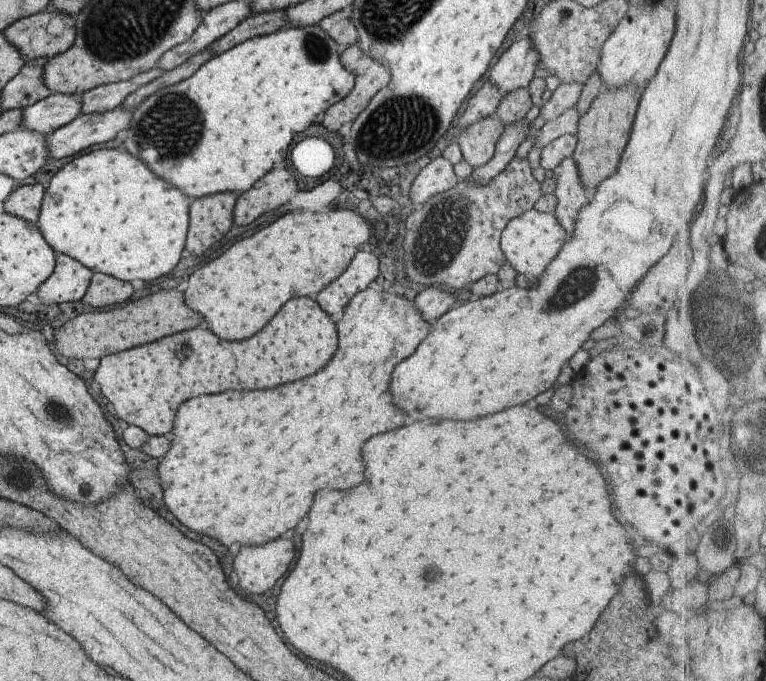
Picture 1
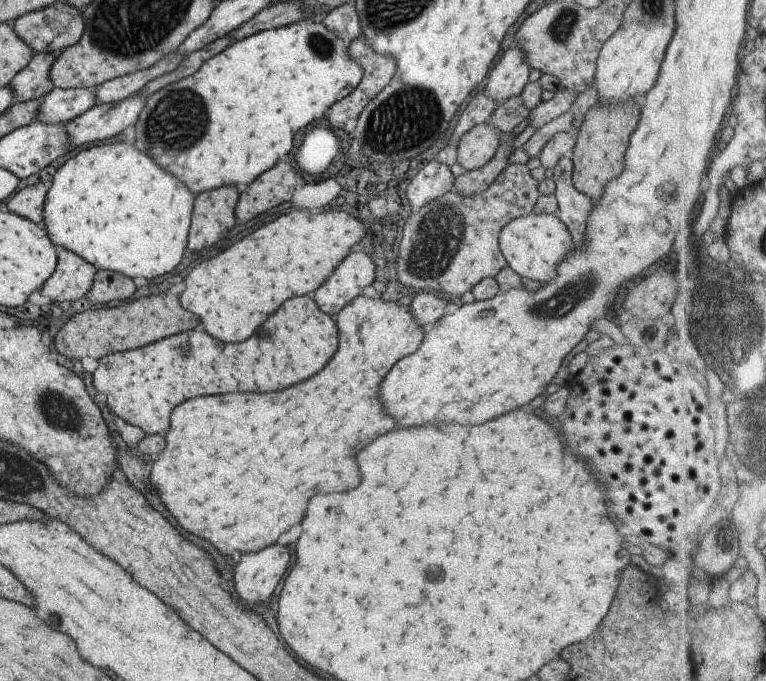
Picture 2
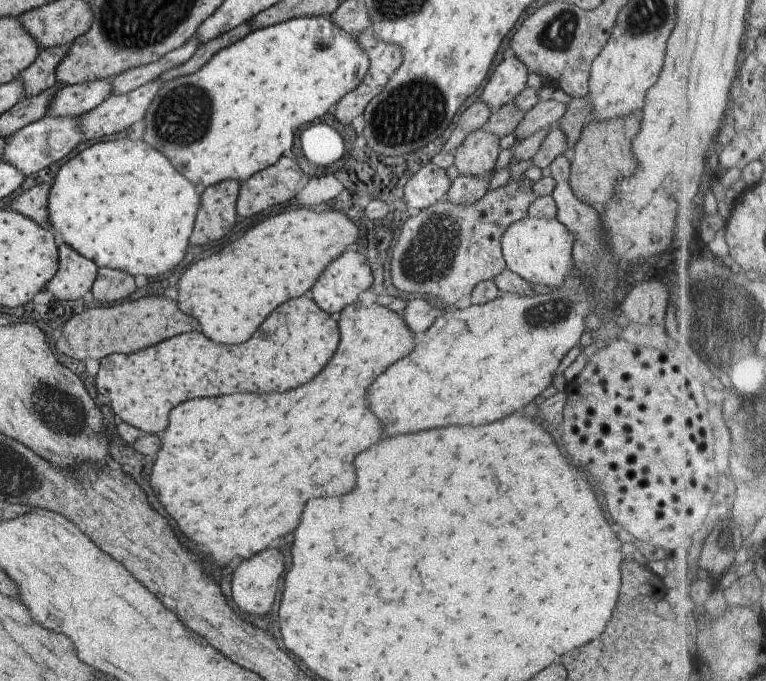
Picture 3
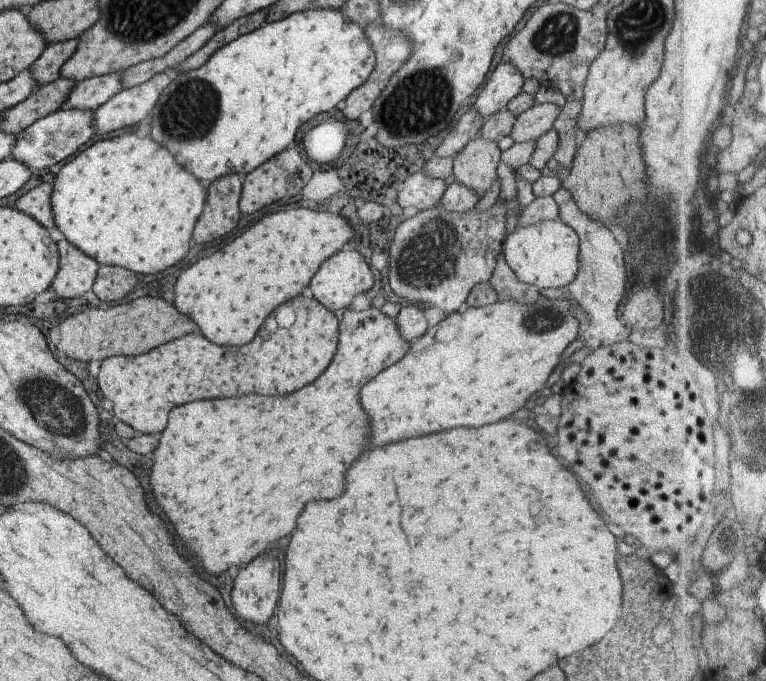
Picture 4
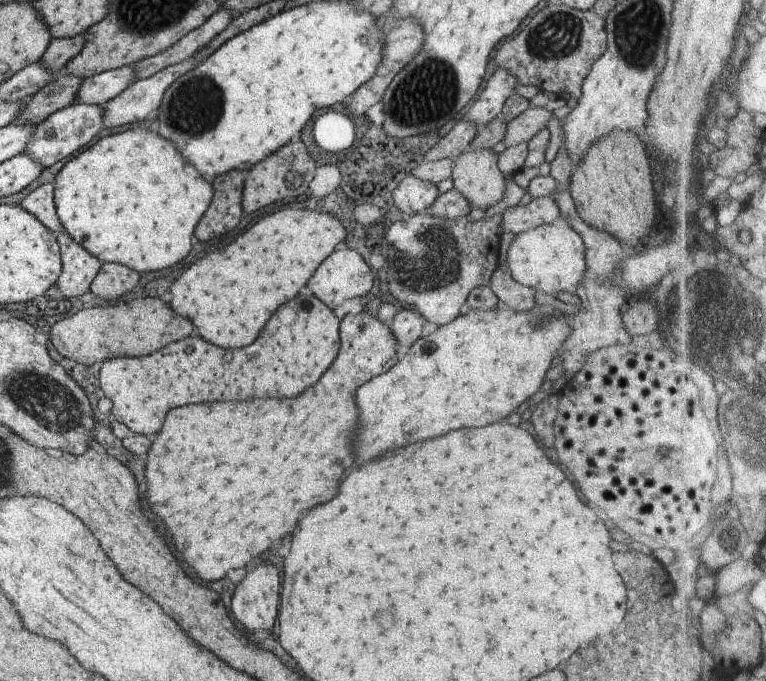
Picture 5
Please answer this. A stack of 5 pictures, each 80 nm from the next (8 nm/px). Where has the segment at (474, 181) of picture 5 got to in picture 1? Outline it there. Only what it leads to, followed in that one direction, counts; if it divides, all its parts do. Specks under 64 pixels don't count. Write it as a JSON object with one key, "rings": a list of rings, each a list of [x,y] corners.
{"rings":[[[497,114],[480,118],[463,127],[457,137],[462,160],[472,168],[483,166],[494,153],[494,146],[505,124]]]}

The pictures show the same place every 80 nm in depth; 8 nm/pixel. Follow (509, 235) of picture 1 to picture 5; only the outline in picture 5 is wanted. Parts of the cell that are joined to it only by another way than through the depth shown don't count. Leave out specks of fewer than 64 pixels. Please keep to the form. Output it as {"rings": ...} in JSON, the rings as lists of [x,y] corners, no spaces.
{"rings":[[[544,224],[517,233],[509,243],[506,265],[513,281],[535,292],[556,296],[557,293],[575,294],[583,282],[584,244],[569,226]]]}

